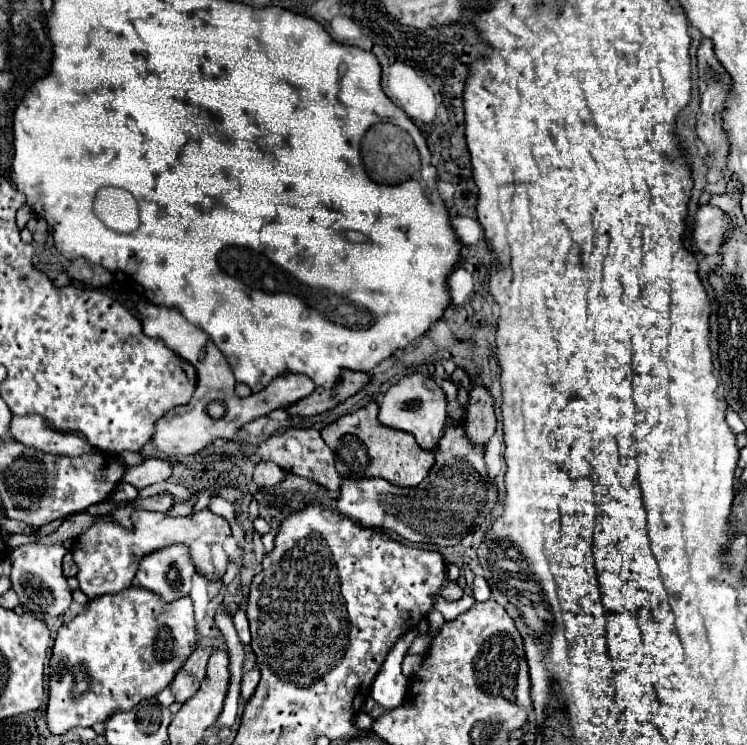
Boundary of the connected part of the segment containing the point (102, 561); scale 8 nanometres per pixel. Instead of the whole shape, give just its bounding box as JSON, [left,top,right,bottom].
[72,509,230,597]

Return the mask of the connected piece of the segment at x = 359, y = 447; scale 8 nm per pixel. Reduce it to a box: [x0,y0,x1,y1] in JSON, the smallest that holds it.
[322,401,434,487]

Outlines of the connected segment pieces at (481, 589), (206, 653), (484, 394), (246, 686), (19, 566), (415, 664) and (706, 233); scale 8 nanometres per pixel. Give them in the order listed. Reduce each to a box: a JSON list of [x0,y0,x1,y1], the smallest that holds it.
[[472,571,492,601],[170,647,212,703],[464,381,496,445],[242,667,260,701],[10,543,72,615],[402,655,422,677],[692,205,726,255]]

